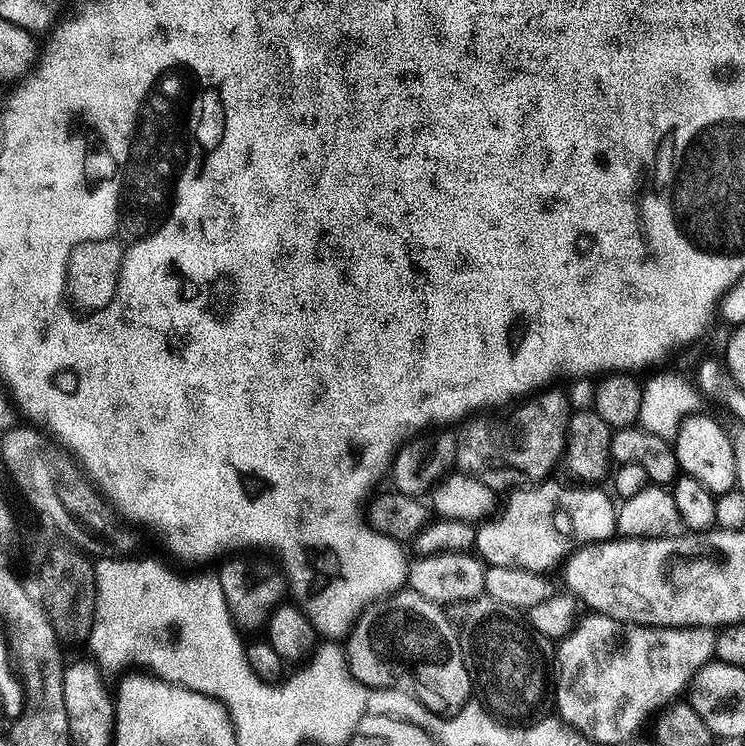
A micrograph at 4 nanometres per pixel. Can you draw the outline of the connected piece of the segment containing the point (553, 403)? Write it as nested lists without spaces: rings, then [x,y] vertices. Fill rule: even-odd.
[[[556,386],[545,387],[515,406],[488,410],[465,419],[456,432],[459,471],[497,490],[515,490],[549,479],[553,475],[552,467],[561,463],[567,449],[568,423],[574,413],[567,394],[552,387]]]

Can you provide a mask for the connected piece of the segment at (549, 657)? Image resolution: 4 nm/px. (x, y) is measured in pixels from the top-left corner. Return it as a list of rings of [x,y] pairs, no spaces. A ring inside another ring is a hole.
[[[487,598],[464,600],[450,619],[484,707],[493,716],[516,726],[537,724],[554,708],[554,644],[533,632],[523,619],[511,620],[508,614],[495,616],[500,611],[500,604]]]

